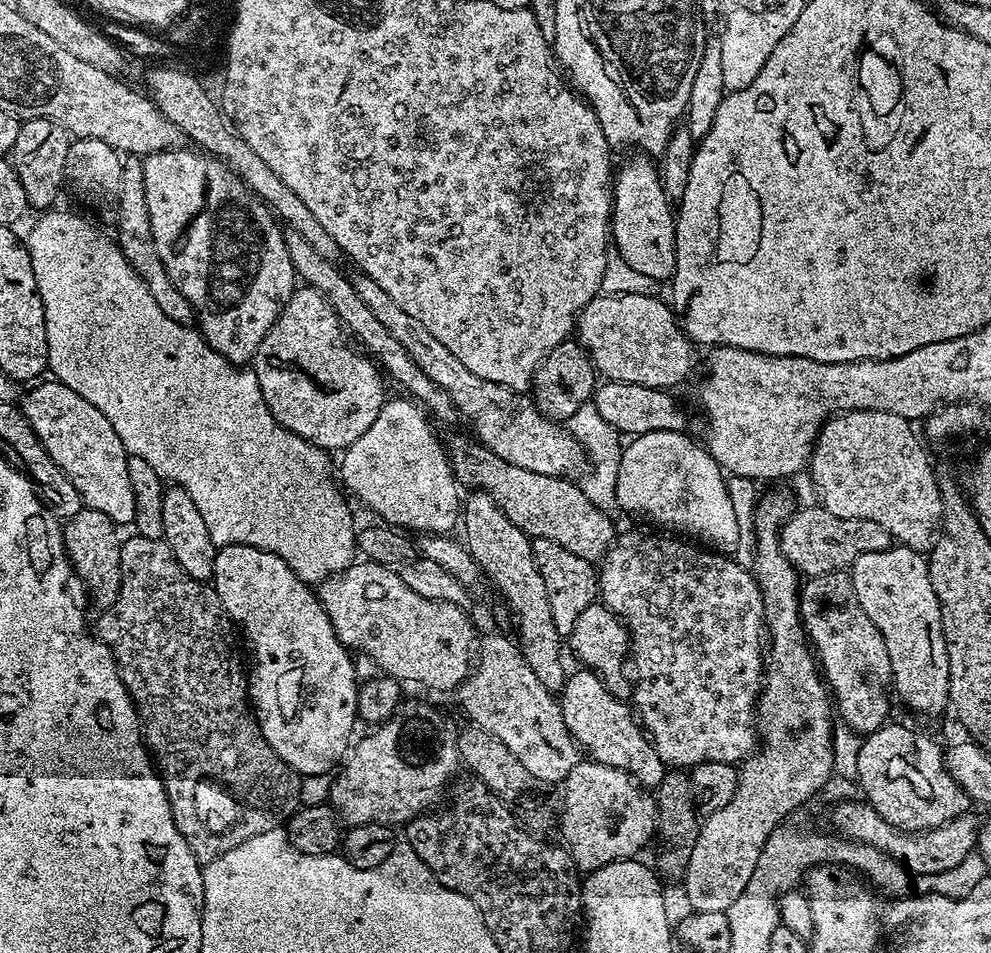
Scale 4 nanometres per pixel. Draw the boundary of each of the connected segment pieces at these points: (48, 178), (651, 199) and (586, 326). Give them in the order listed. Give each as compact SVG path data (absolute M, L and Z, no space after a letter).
M26 120L21 123L16 145L12 147L10 162L22 178L22 188L26 190L26 198L33 209L48 210L60 196L60 187L65 187L66 162L68 151L72 149L73 137L68 129L52 120Z
M636 154L633 157L621 168L619 165L614 176L610 240L621 258L638 274L646 274L655 282L668 282L676 269L674 204L664 193L657 165L647 155Z
M597 294L580 313L575 335L605 381L676 390L695 370L697 345L684 333L676 313L657 296Z

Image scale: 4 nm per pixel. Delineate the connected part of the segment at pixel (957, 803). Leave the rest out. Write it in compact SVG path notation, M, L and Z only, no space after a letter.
M889 722L876 732L863 737L858 750L855 779L864 791L863 799L891 828L900 832L928 832L931 828L942 826L948 820L965 815L970 801L967 794L950 778L944 766L944 753L941 745L936 745L928 736L907 728L904 724Z

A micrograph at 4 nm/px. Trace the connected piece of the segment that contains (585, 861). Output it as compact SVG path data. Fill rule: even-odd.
M584 758L574 766L574 770L570 770L570 774L566 774L562 781L563 788L564 804L562 800L562 807L558 812L560 835L563 846L567 848L581 873L590 873L610 862L639 857L639 852L647 846L648 839L657 835L655 799L647 791L641 790L623 769L610 768L605 764L597 764L591 758Z

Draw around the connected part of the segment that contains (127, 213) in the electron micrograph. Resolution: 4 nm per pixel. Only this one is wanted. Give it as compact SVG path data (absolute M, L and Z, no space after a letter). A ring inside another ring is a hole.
M139 159L124 160L120 198L116 210L114 239L120 245L126 262L139 274L142 282L146 282L146 290L150 290L150 295L153 296L154 302L158 302L158 307L164 311L166 318L178 322L178 326L193 327L196 324L196 312L192 308L192 303L184 297L180 287L170 278L170 274L158 254L158 246L154 246L154 230L150 230L150 210L146 210L144 165Z

